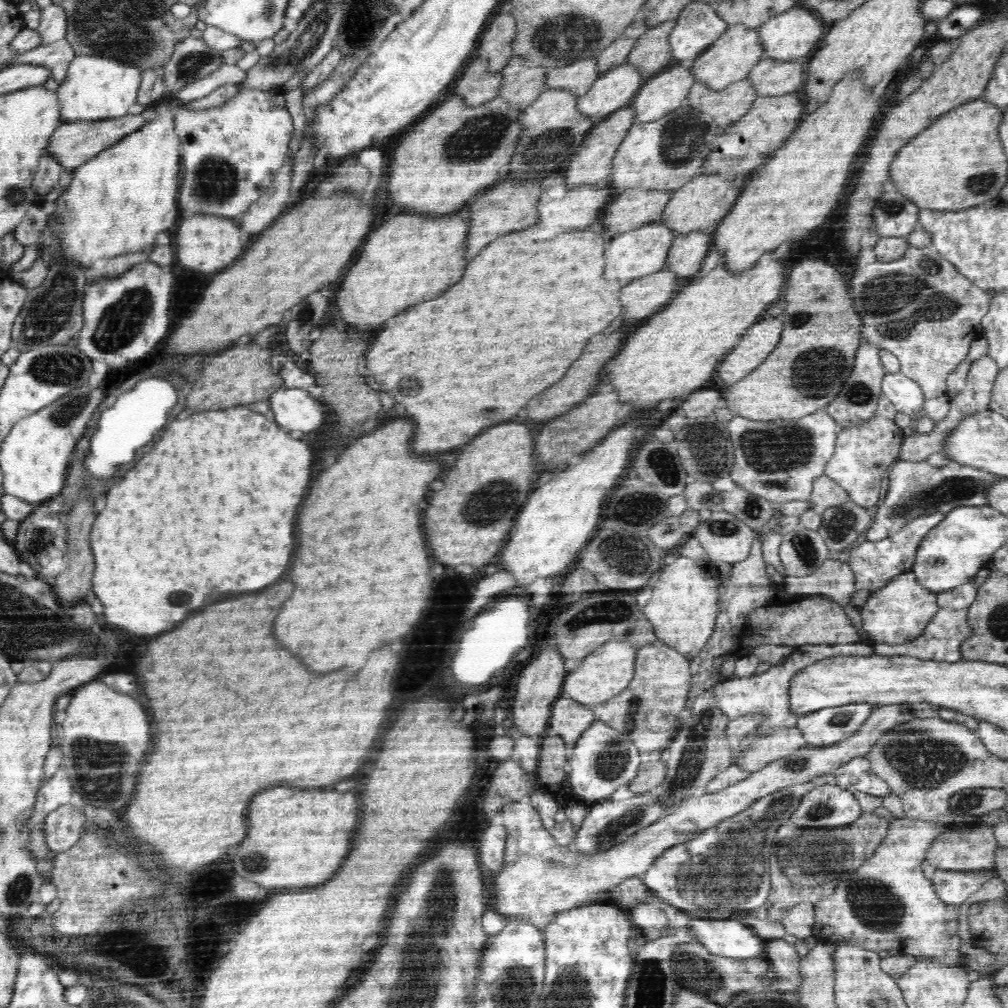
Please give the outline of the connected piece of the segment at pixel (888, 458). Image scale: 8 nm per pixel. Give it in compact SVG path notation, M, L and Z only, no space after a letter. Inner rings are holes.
M884 396L879 398L876 414L864 424L841 428L837 434L837 444L832 458L825 466L825 475L844 489L852 502L870 508L880 502L882 479L886 477L888 466L899 460L900 448L905 434L896 425L895 406Z

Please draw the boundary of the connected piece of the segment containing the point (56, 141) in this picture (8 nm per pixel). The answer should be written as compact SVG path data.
M129 112L126 116L102 121L62 122L52 134L45 152L53 156L58 161L58 164L62 165L62 168L72 171L100 154L103 150L116 144L127 134L133 133L141 126L144 126L151 118L152 112L144 112L144 114L140 113L138 115L132 115Z

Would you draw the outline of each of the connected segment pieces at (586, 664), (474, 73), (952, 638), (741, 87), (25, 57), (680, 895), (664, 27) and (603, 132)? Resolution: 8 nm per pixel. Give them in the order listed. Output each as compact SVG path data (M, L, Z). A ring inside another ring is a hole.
M623 636L600 644L592 654L582 659L581 664L571 673L567 673L563 682L562 695L590 707L594 710L598 704L620 694L633 679L634 657L638 646L632 646Z
M477 58L454 83L454 95L463 98L466 106L478 106L497 96L501 73L490 73L487 68L487 60Z
M990 567L983 568L980 572L977 572L974 579L966 582L966 584L960 584L960 586L956 586L952 590L938 592L938 610L936 616L928 622L928 625L924 628L924 632L918 638L914 638L914 640L910 640L906 644L884 644L883 642L873 641L875 654L889 657L904 655L950 663L962 661L960 644L973 633L970 623L967 621L969 615L968 609L976 600L980 584L986 582L986 576L990 574L990 569Z
M747 78L729 84L724 90L710 90L705 84L695 82L685 103L709 116L718 130L725 131L750 110L756 97L756 91Z
M62 38L62 40L46 44L46 46L39 45L32 50L18 54L7 60L3 66L9 67L22 63L44 66L51 69L54 80L58 85L61 85L67 76L68 66L75 55L68 40Z
M834 770L830 774L782 788L760 798L746 810L718 822L716 826L697 834L694 840L666 849L646 870L643 882L664 903L686 910L692 919L730 918L736 912L754 910L766 904L771 878L768 862L776 832L789 823L801 798L815 786L835 784Z
M677 18L666 20L656 28L648 29L637 39L627 56L626 63L635 66L645 80L662 73L675 63L669 45L669 34L676 21Z
M629 104L616 110L616 112L612 112L606 119L600 121L589 130L586 138L576 150L576 154L569 160L566 170L562 170L563 173L561 175L565 177L567 190L574 190L574 188L582 185L601 184L602 179L610 174L612 159L628 129L634 124L633 118L633 108Z

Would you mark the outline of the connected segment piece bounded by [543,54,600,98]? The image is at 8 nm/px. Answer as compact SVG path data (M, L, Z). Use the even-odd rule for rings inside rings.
M596 54L588 56L586 60L576 61L570 66L548 70L543 90L563 88L573 92L578 98L584 96L590 90L594 81L600 76L595 62Z

